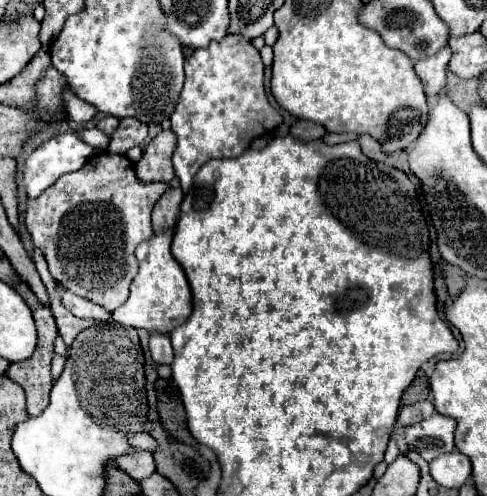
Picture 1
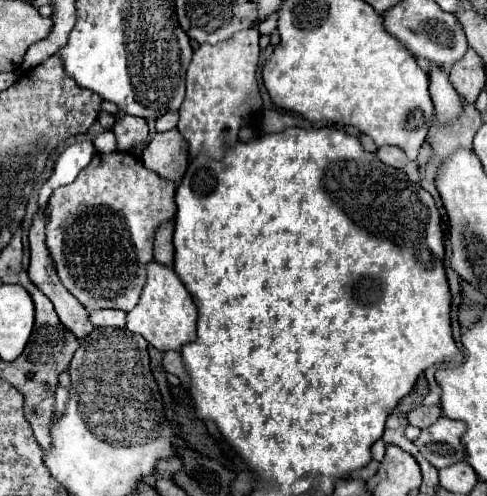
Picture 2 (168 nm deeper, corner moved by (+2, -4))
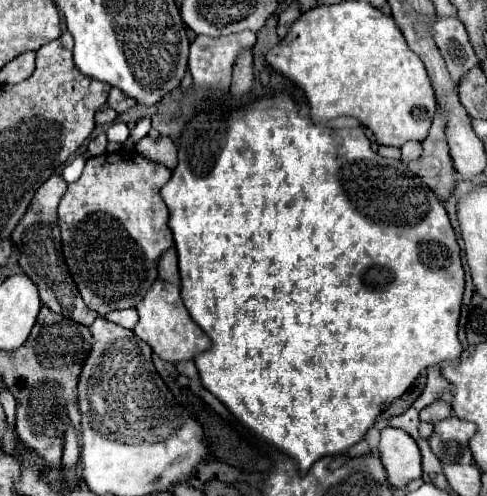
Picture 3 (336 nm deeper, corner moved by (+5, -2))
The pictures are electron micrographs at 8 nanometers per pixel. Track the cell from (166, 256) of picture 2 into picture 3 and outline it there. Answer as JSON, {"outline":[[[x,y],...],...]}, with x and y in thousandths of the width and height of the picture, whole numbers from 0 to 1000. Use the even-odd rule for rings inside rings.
{"outline":[[[351,498],[335,510],[335,522],[326,526],[326,563],[368,575],[368,538],[363,538],[363,506]]]}

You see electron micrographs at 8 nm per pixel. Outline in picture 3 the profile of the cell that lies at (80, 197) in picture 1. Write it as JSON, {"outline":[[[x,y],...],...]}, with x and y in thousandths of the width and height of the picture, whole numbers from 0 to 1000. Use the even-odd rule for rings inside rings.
{"outline":[[[248,300],[187,317],[175,329],[170,353],[142,373],[121,409],[121,458],[129,482],[129,518],[154,563],[175,615],[203,635],[240,623],[281,619],[302,595],[306,579],[322,567],[322,530],[331,514],[355,498],[355,474],[343,458],[343,417],[326,397],[326,381],[347,365],[351,345],[318,325],[290,317],[277,304]]]}

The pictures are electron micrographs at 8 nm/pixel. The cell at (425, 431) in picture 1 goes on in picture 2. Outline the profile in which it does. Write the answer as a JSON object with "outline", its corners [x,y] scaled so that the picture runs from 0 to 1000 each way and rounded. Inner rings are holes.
{"outline":[[[903,841],[891,857],[867,865],[850,897],[879,925],[883,938],[891,938],[895,946],[908,946],[953,925],[953,901],[945,893],[945,881],[953,869],[957,869],[957,857],[949,849]]]}

